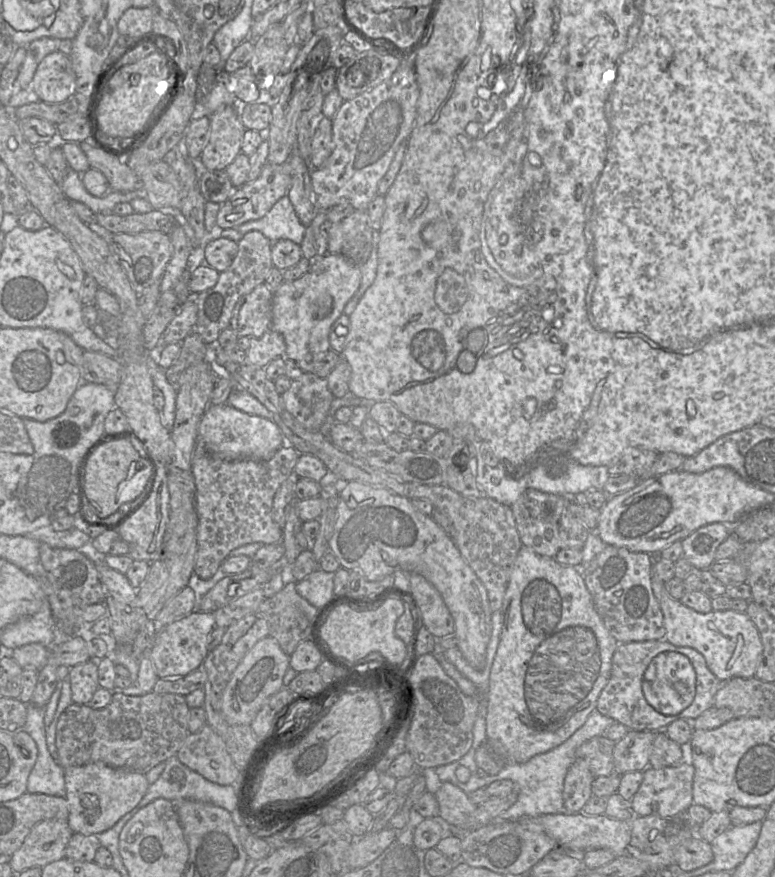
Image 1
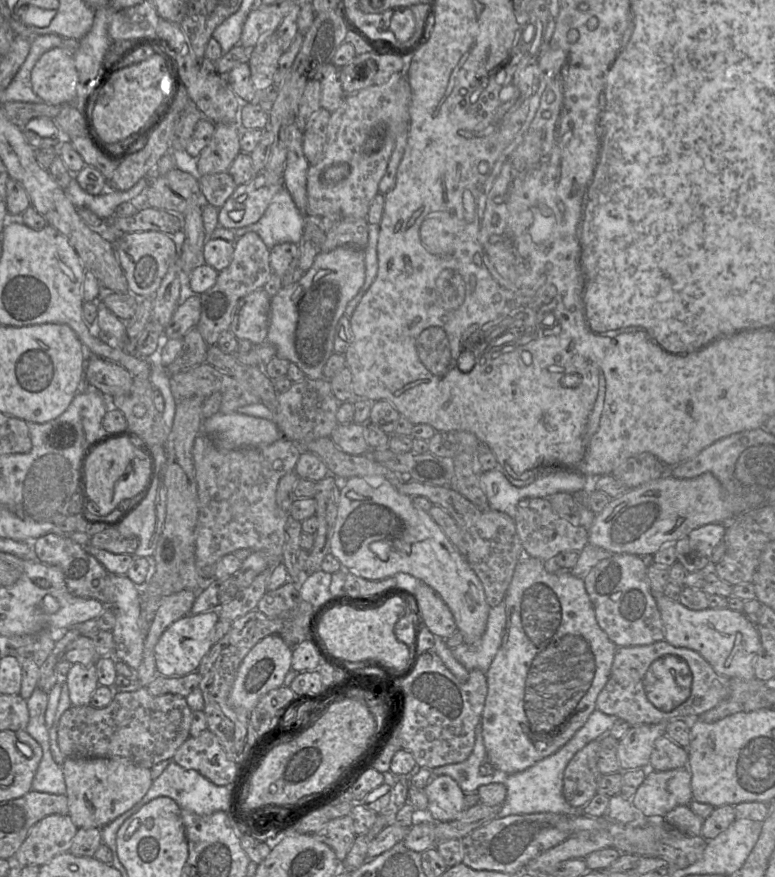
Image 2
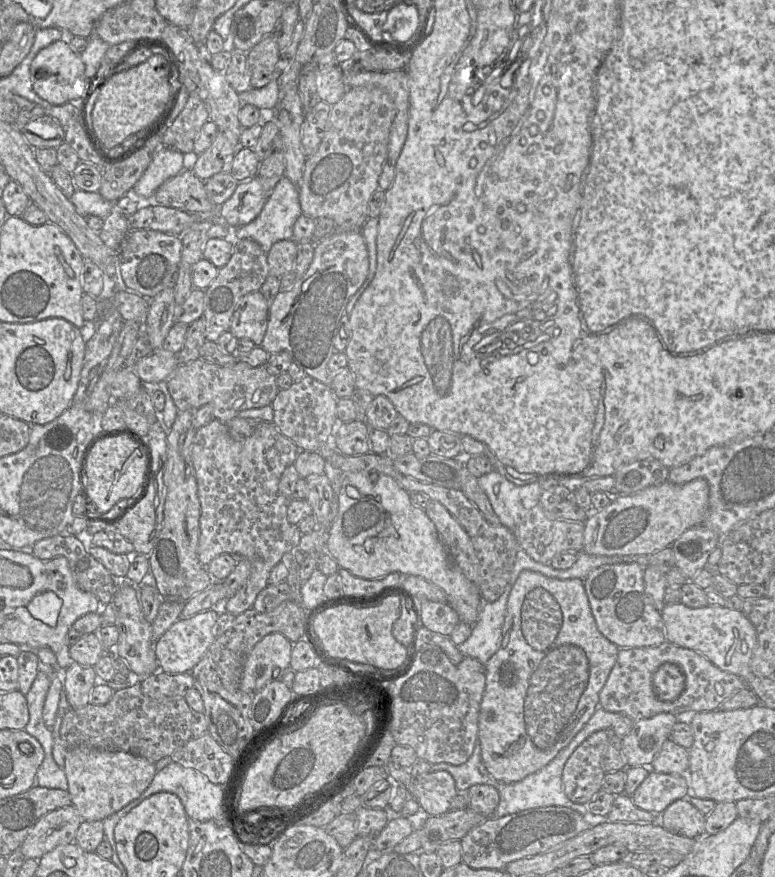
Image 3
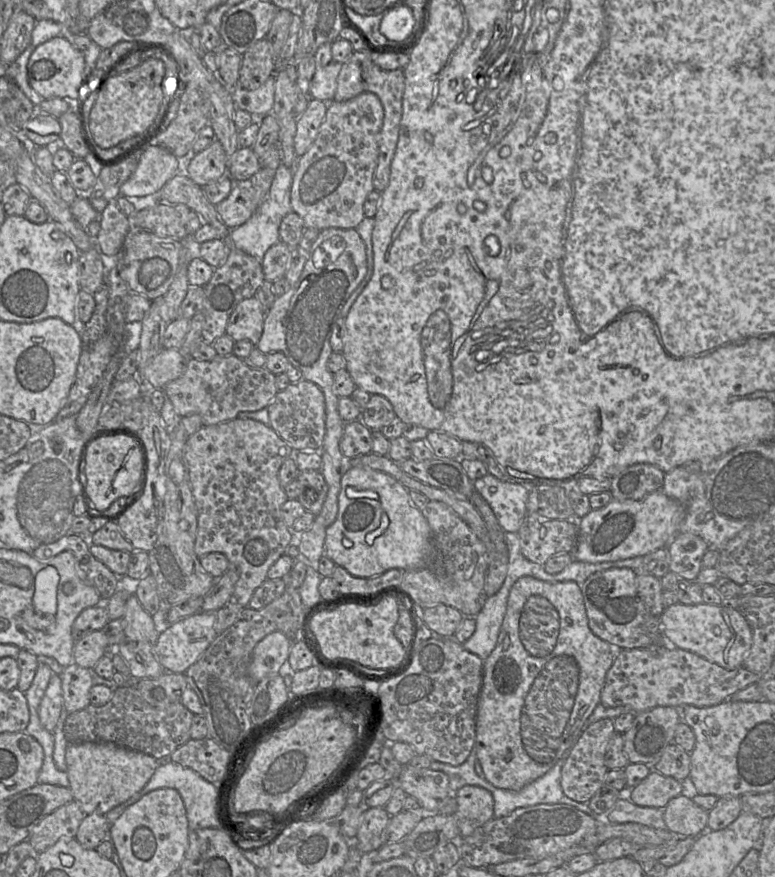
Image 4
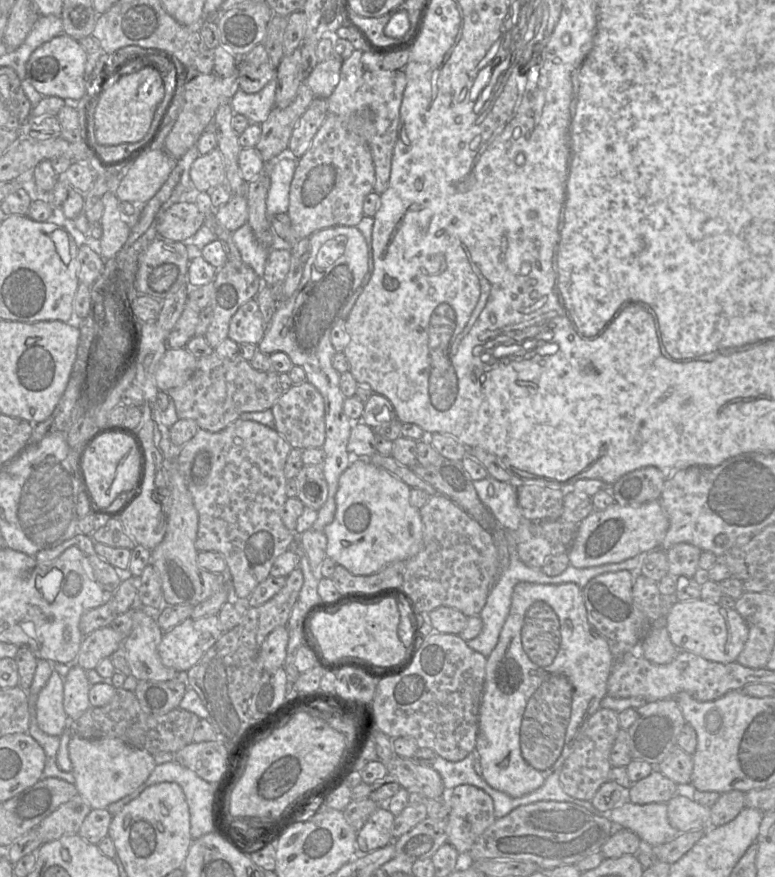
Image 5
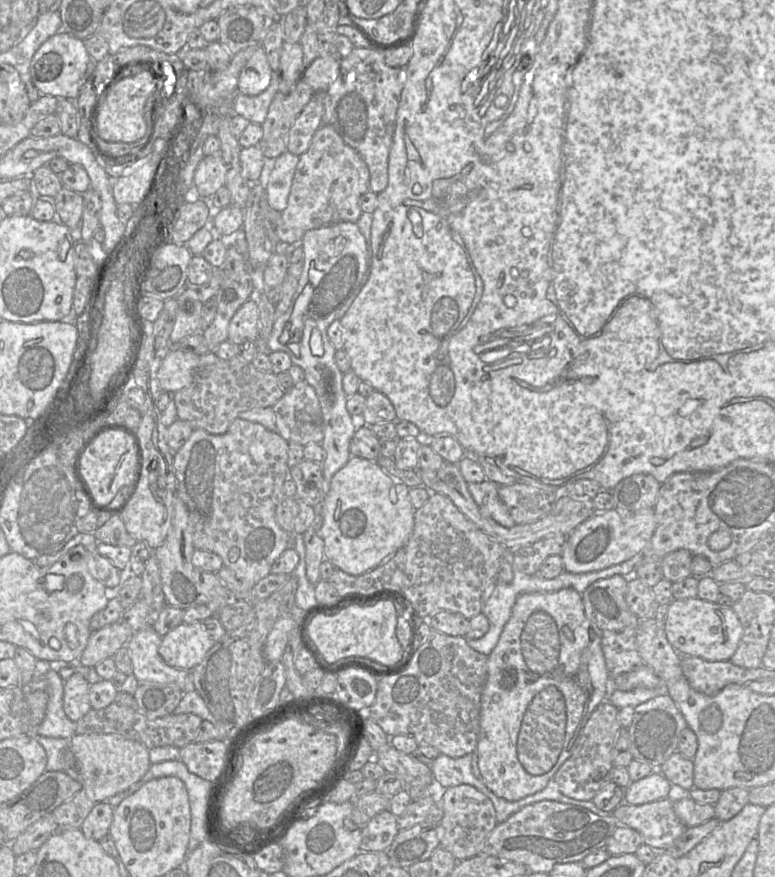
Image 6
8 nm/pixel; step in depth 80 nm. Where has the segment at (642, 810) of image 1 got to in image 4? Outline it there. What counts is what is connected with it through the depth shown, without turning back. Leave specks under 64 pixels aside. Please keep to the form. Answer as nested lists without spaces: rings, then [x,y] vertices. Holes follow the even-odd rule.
[[[652,770],[637,786],[628,789],[625,795],[637,806],[664,809],[671,799],[683,793],[682,781]]]

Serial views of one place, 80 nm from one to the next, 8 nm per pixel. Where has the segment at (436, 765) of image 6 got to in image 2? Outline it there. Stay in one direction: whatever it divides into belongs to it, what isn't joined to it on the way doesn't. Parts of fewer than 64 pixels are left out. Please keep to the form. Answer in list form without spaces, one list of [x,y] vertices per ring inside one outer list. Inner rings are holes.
[[[481,722],[476,728],[476,739],[470,756],[463,762],[448,764],[432,769],[436,776],[447,775],[453,778],[464,794],[477,792],[482,785],[497,782],[494,775],[482,775],[480,767],[487,761],[487,752],[484,745]]]

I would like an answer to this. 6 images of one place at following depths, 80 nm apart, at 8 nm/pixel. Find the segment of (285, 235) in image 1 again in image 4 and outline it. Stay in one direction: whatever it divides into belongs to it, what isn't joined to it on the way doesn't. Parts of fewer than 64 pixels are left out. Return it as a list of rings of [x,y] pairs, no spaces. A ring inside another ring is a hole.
[[[281,164],[274,176],[270,191],[263,203],[256,209],[254,214],[242,225],[231,229],[229,242],[233,248],[241,250],[262,263],[268,249],[280,242],[279,227],[283,218],[292,212],[291,186],[293,169]]]

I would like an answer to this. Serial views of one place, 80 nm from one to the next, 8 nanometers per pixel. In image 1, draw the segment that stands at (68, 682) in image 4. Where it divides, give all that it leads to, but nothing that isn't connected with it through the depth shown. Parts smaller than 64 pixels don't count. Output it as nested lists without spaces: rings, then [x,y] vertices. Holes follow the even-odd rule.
[[[90,659],[70,668],[68,678],[71,686],[72,703],[88,704],[99,688],[97,661],[99,660]]]

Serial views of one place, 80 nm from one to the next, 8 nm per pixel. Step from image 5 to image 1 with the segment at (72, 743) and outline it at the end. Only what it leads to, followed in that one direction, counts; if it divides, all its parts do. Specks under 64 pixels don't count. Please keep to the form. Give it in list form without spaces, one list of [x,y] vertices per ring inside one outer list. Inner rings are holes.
[[[102,763],[64,768],[66,800],[69,804],[68,825],[74,833],[98,835],[112,828],[134,809],[145,796],[150,784],[146,773],[120,769]]]

